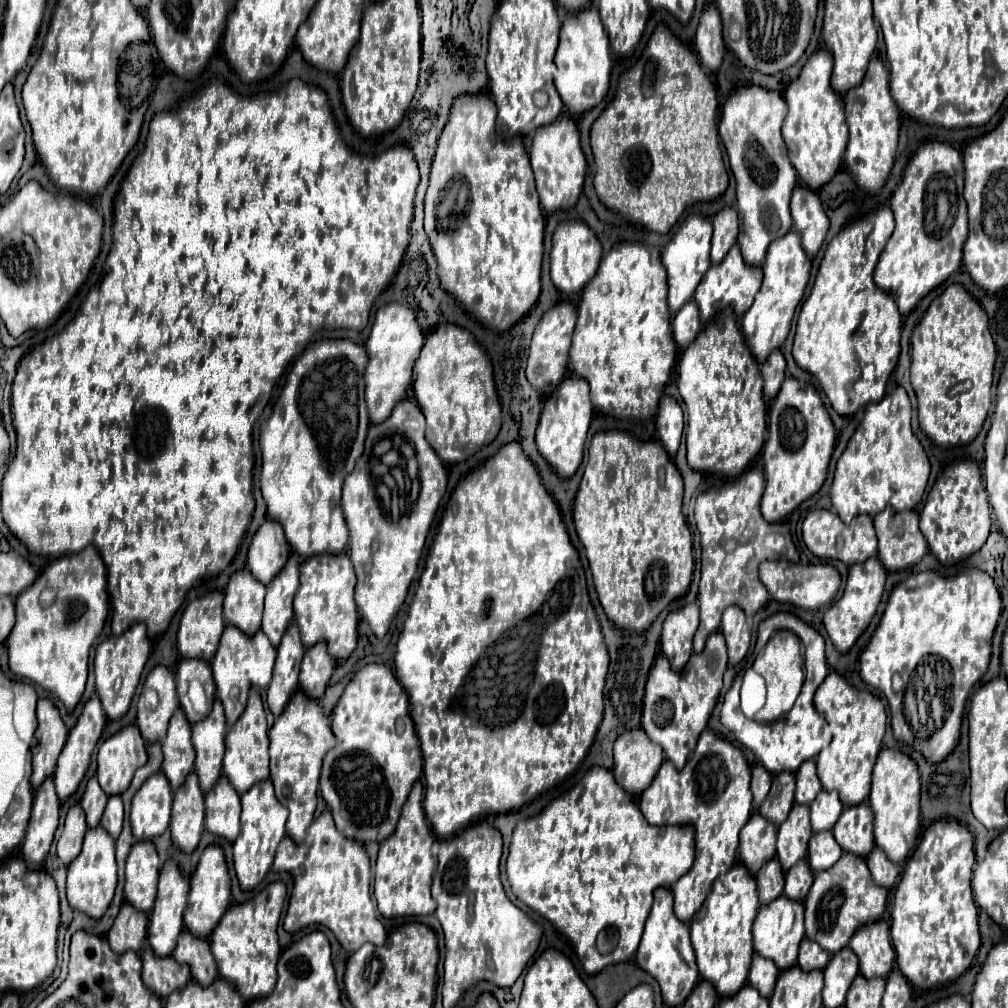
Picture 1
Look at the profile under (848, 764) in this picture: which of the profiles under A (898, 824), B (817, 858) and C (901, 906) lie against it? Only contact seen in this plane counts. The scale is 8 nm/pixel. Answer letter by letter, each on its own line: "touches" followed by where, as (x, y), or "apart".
A: touches (872, 773)
B: apart
C: apart

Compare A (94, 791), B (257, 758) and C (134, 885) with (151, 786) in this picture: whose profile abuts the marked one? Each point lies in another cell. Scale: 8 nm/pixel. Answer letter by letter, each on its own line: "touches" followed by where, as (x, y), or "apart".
A: apart
B: apart
C: touches (143, 839)

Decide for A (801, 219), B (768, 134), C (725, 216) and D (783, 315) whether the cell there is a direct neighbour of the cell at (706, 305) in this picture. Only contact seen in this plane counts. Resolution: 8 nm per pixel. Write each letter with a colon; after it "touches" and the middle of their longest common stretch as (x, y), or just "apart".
A: apart
B: touches (744, 259)
C: touches (725, 254)
D: touches (756, 293)

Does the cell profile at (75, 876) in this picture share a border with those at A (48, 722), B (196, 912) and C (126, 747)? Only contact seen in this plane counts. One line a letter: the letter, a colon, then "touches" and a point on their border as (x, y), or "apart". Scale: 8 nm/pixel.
A: apart
B: apart
C: apart

